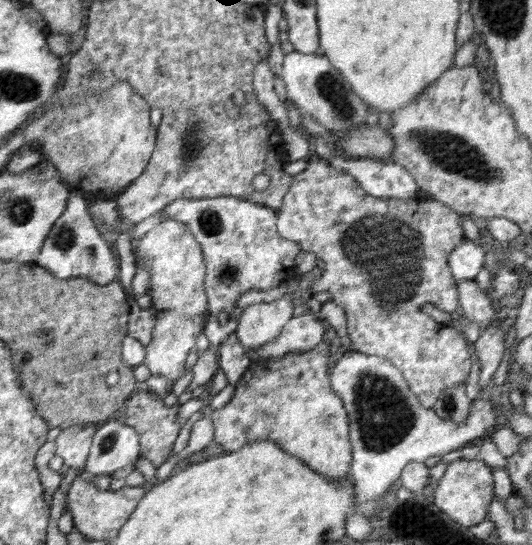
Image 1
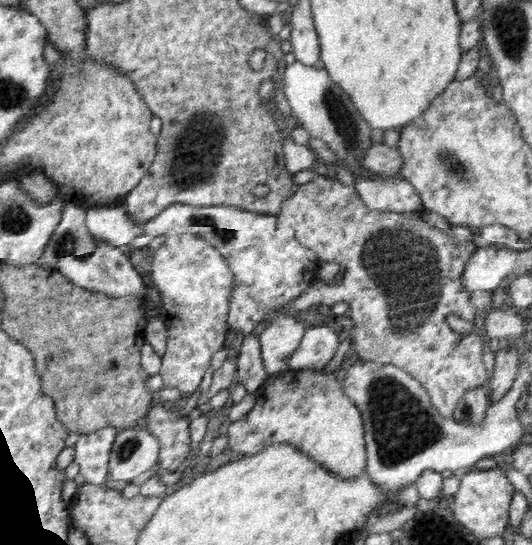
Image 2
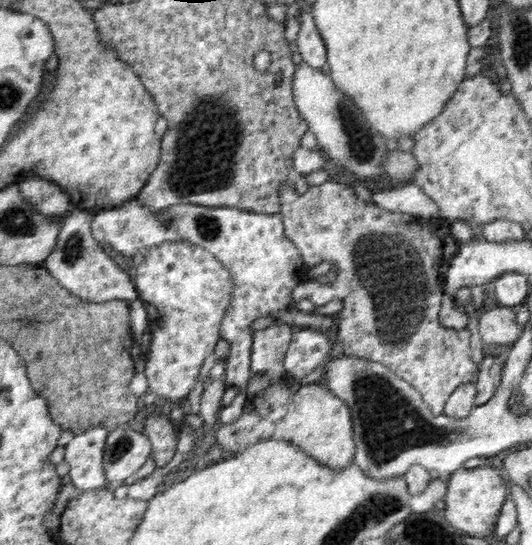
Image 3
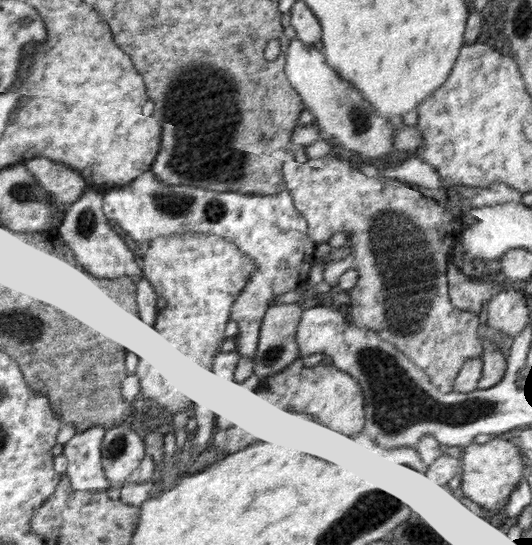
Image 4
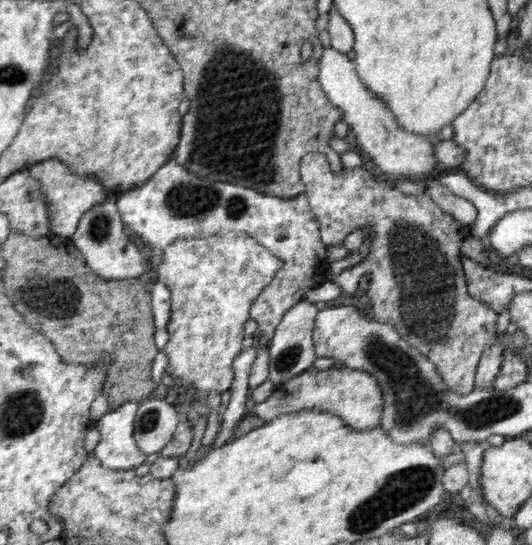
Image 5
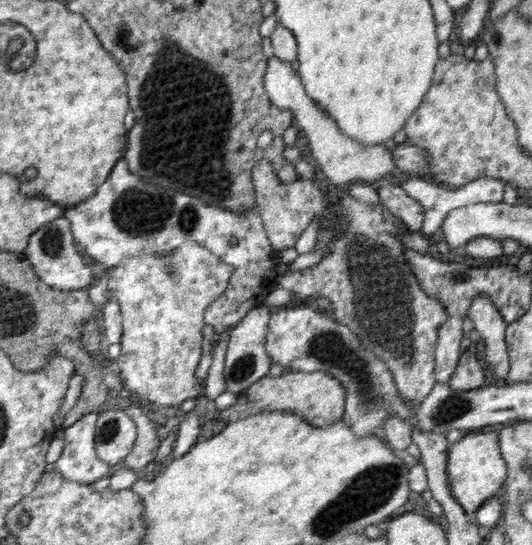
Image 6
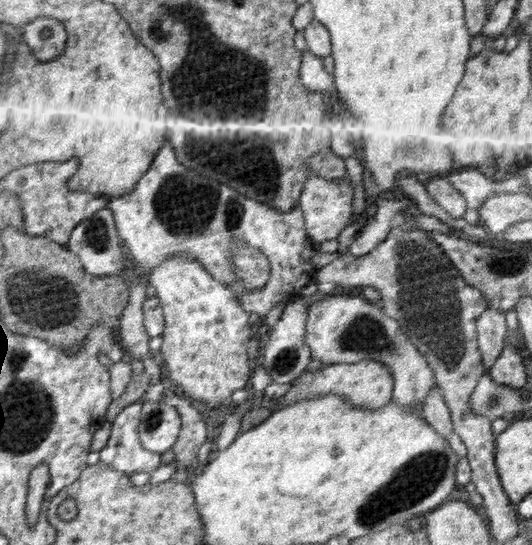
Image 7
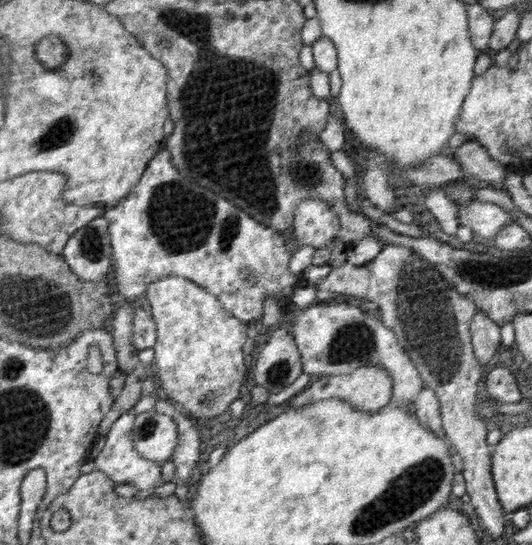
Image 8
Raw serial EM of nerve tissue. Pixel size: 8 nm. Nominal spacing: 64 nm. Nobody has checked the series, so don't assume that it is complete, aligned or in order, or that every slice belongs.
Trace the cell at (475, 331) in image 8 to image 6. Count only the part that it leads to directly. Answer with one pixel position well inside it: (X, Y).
(449, 350)

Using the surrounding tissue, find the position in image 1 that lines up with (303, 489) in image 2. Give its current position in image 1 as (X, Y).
(287, 478)

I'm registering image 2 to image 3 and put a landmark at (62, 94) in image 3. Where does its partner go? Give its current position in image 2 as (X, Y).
(56, 91)

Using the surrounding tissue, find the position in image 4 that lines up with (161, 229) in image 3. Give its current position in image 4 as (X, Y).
(167, 212)

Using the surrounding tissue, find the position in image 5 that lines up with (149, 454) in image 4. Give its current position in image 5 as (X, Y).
(182, 428)

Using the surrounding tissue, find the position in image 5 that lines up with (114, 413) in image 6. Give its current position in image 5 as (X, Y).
(157, 401)

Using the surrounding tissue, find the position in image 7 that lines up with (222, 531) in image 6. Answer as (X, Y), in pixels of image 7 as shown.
(265, 523)

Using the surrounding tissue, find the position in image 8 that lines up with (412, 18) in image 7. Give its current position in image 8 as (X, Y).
(418, 30)

